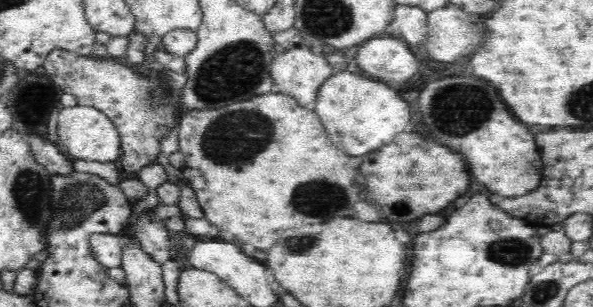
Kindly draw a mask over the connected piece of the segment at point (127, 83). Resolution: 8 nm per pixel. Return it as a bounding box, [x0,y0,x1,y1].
[42,47,181,176]

